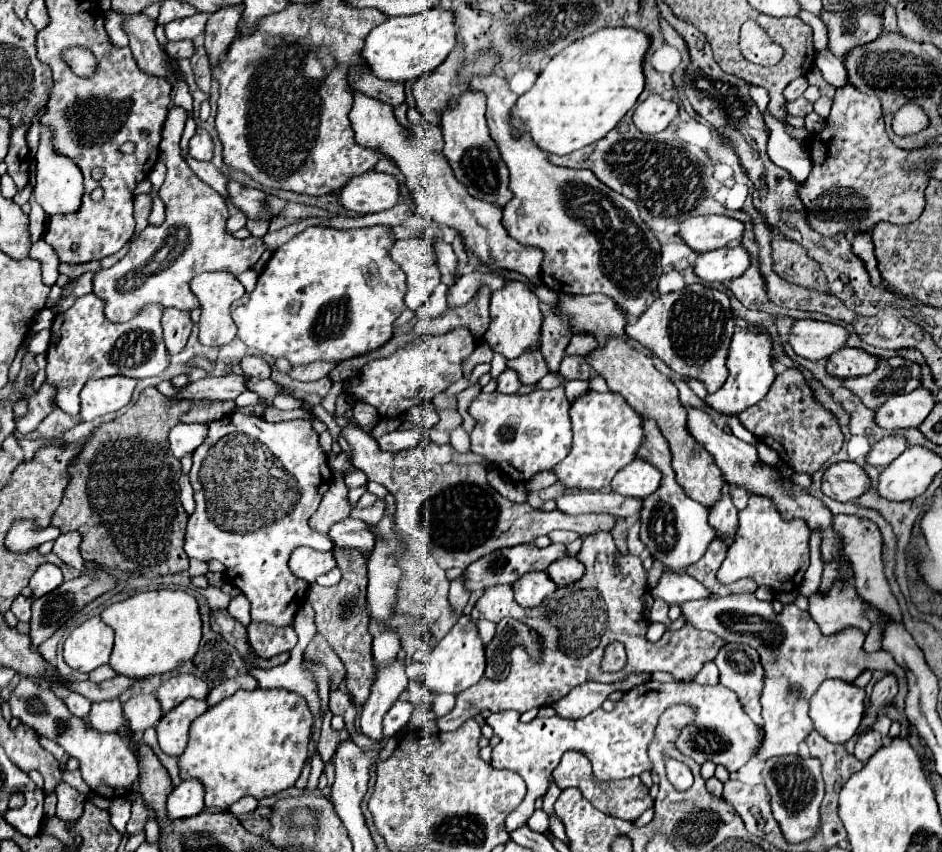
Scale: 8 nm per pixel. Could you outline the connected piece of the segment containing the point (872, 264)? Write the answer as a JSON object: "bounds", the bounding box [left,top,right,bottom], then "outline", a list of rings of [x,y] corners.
{"bounds":[852,231,882,285],"outline":[[[860,231],[854,235],[854,241],[852,241],[852,251],[866,263],[868,267],[868,273],[872,275],[872,281],[876,285],[880,285],[882,277],[880,277],[880,271],[878,271],[878,265],[876,265],[876,257],[874,257],[874,245],[872,245],[872,235],[870,231]]]}

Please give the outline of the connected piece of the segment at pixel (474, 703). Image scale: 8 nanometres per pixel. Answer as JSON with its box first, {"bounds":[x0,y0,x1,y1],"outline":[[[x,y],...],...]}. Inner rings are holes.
{"bounds":[438,533,724,731],"outline":[[[594,533],[584,539],[578,561],[584,563],[586,573],[580,581],[560,587],[552,593],[552,599],[536,609],[524,609],[516,605],[510,585],[494,585],[484,591],[472,609],[472,619],[488,619],[498,623],[502,617],[514,617],[542,635],[544,651],[538,661],[530,659],[522,645],[514,647],[512,669],[506,679],[480,679],[476,685],[466,689],[456,697],[456,707],[438,719],[440,731],[456,731],[464,721],[482,713],[482,709],[496,711],[518,711],[524,713],[532,707],[550,707],[560,697],[568,695],[576,685],[598,681],[616,683],[631,673],[668,672],[676,681],[692,681],[692,677],[702,669],[702,665],[716,657],[724,639],[716,633],[700,631],[686,623],[678,631],[666,631],[660,641],[646,639],[648,619],[644,617],[642,597],[648,591],[648,571],[642,567],[640,557],[620,555],[610,533]],[[610,641],[620,641],[626,647],[628,663],[620,673],[602,673],[600,659],[602,651]]]}

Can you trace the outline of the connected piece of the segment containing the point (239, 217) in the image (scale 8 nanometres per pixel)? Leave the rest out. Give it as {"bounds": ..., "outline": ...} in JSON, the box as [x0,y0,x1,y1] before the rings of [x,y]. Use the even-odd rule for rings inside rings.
{"bounds":[226,210,247,234],"outline":[[[239,210],[231,211],[230,217],[226,223],[226,230],[233,234],[234,231],[237,231],[238,229],[244,227],[247,222],[247,217],[244,213],[242,213]]]}

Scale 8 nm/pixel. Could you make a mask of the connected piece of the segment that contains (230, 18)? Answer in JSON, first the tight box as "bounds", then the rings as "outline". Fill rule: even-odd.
{"bounds":[206,5,244,63],"outline":[[[228,5],[228,9],[218,9],[212,13],[212,17],[206,23],[206,51],[210,55],[210,63],[216,63],[220,55],[228,49],[228,45],[238,35],[238,23],[240,23],[240,9],[244,5]]]}

